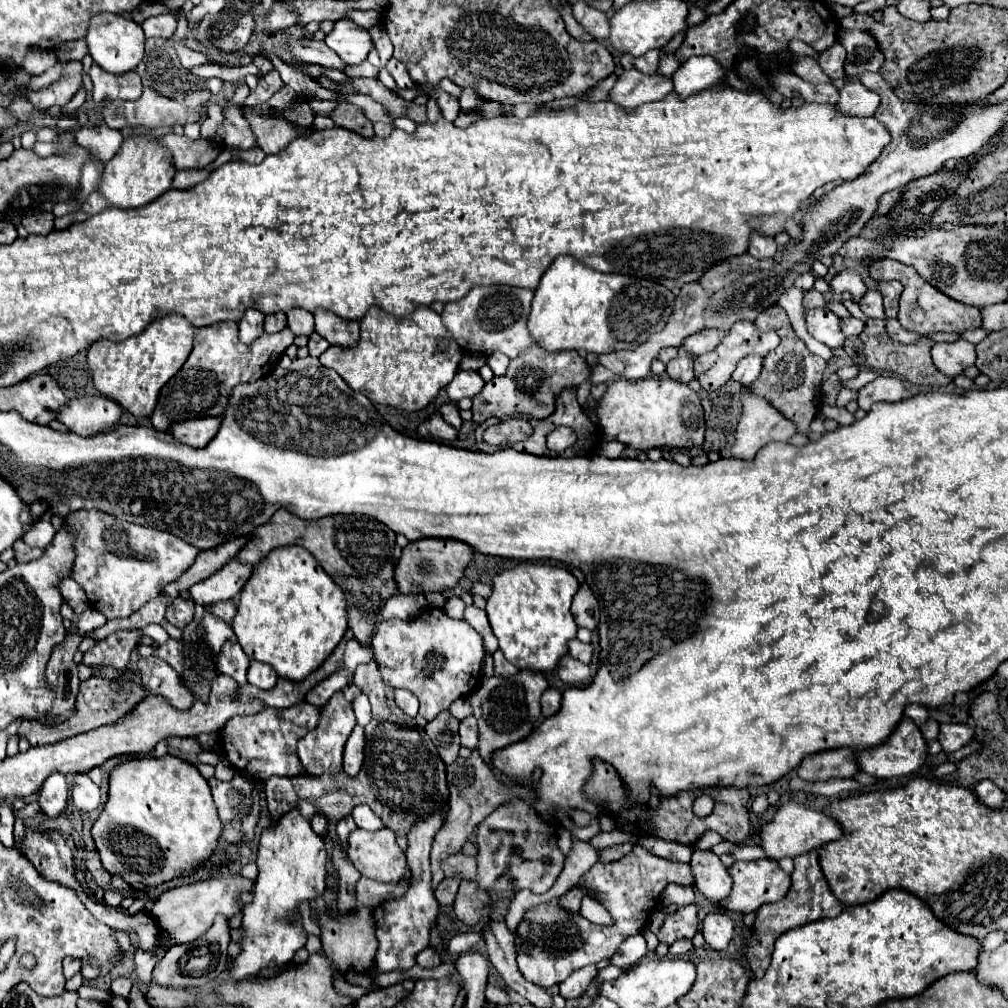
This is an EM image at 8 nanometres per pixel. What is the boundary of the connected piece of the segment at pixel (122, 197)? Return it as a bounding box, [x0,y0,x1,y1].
[98,136,176,208]

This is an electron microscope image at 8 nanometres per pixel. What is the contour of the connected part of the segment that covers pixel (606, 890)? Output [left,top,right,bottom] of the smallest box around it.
[516,846,694,988]

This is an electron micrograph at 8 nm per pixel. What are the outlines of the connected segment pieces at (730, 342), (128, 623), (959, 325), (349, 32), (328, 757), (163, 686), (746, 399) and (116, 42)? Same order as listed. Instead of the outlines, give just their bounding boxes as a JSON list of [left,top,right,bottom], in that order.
[[698,320,780,390],[96,594,184,642],[870,260,980,334],[326,20,372,64],[297,692,356,776],[138,656,192,710],[728,388,796,460],[86,14,144,72]]

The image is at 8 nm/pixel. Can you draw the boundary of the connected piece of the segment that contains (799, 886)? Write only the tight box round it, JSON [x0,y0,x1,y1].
[746,850,844,978]

